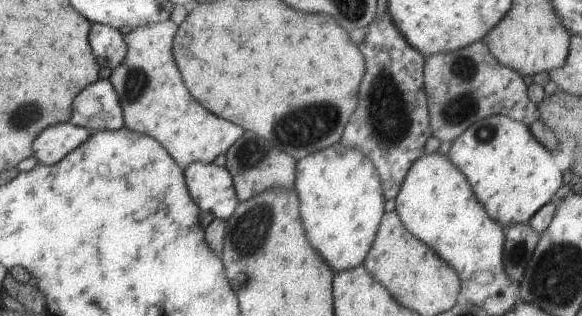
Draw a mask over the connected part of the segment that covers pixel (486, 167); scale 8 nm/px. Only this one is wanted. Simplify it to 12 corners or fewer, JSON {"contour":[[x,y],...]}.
{"contour":[[499,115],[446,156],[503,228],[563,183],[529,128]]}

